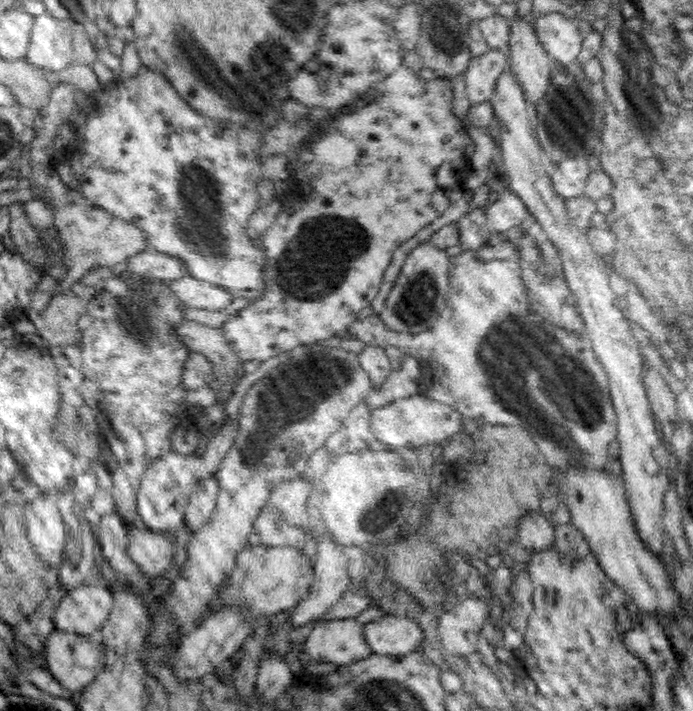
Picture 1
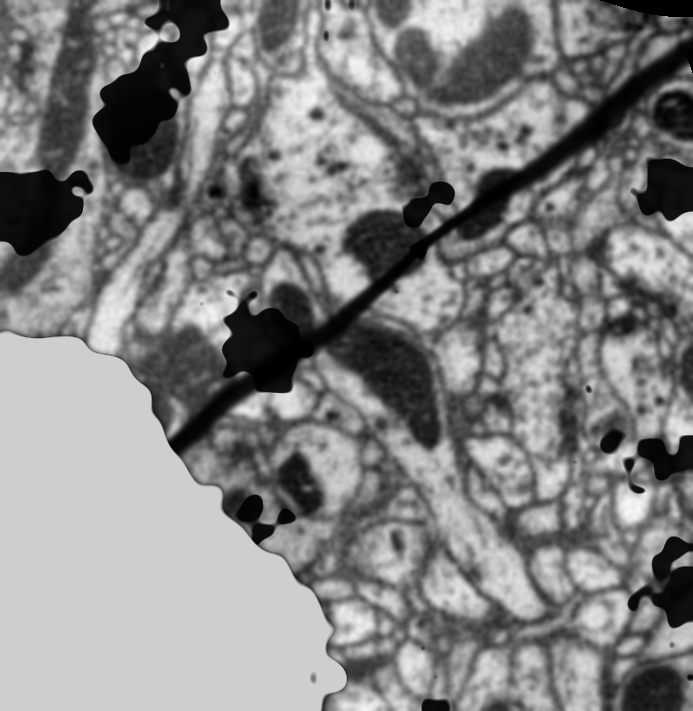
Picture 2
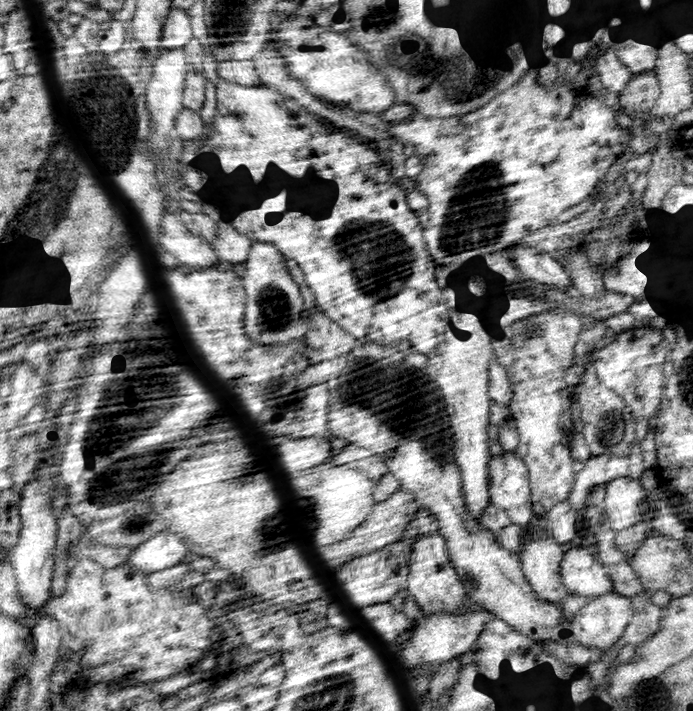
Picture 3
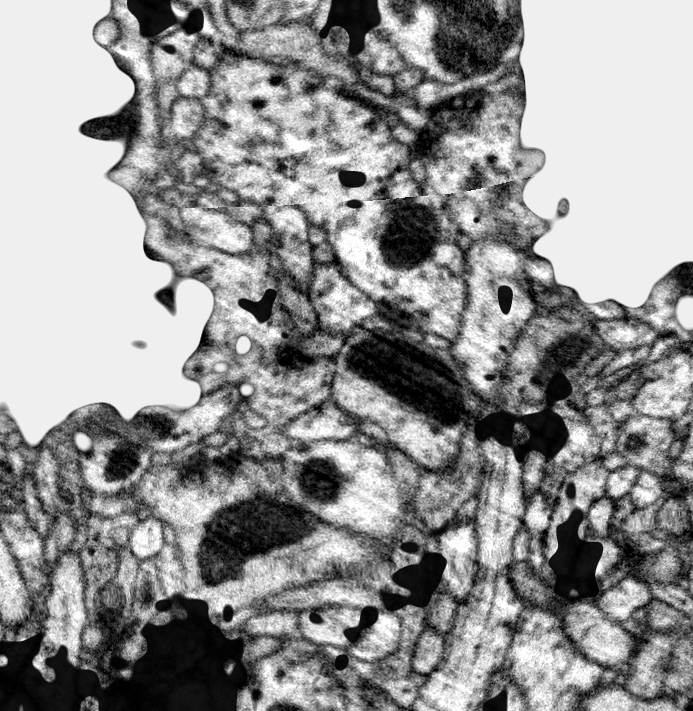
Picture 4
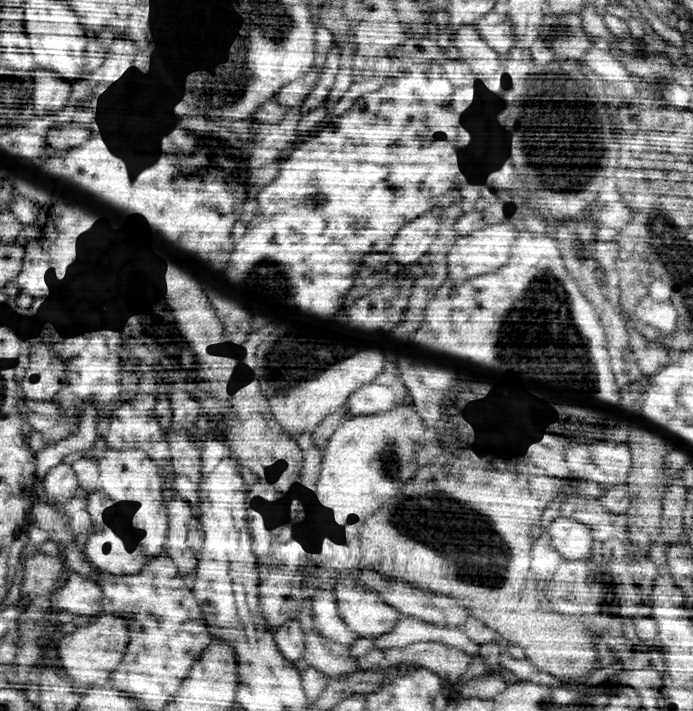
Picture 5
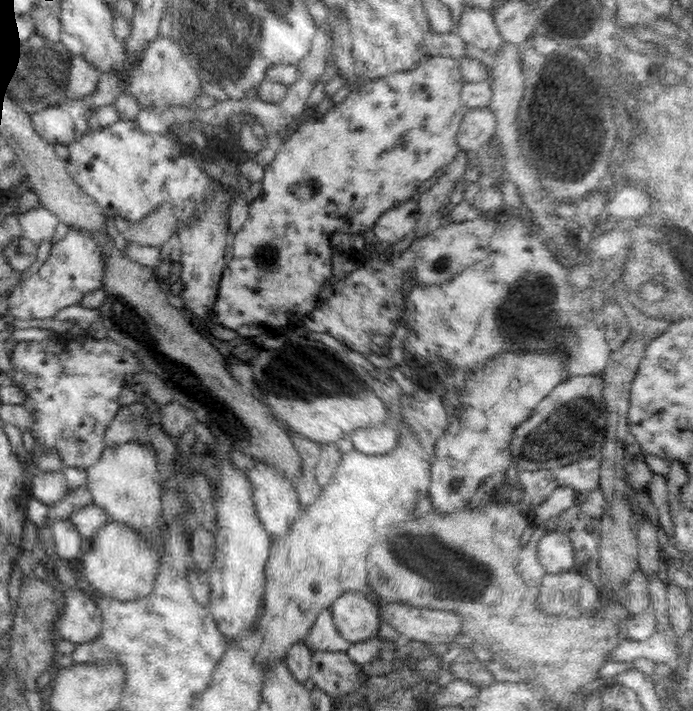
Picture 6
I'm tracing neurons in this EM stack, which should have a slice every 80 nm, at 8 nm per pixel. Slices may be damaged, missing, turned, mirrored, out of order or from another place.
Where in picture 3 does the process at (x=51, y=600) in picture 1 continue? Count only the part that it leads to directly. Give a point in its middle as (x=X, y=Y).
(x=646, y=619)

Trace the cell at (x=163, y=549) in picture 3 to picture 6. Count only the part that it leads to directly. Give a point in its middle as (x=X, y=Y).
(x=554, y=549)

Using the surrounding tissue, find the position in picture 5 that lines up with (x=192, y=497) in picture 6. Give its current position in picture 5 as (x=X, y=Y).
(x=188, y=501)

